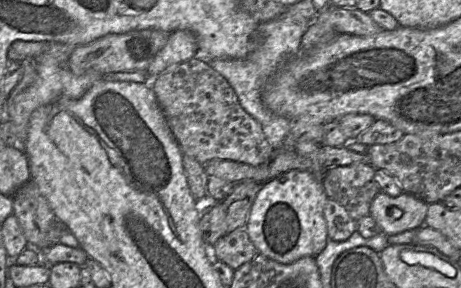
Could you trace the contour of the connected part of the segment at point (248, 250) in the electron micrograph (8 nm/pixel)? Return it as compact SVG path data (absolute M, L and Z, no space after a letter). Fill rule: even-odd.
M244 228L220 237L211 249L213 259L220 260L233 270L253 260L258 254Z

